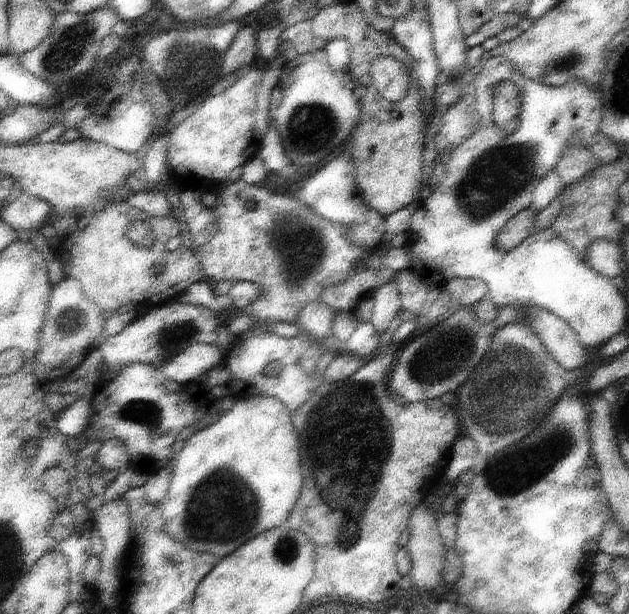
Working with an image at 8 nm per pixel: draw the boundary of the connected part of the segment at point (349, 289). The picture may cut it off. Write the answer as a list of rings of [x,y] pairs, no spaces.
[[[363,269],[355,275],[349,275],[343,283],[325,287],[319,301],[323,301],[333,311],[341,311],[341,313],[355,311],[361,297],[371,293],[373,283],[375,283],[375,271]]]

